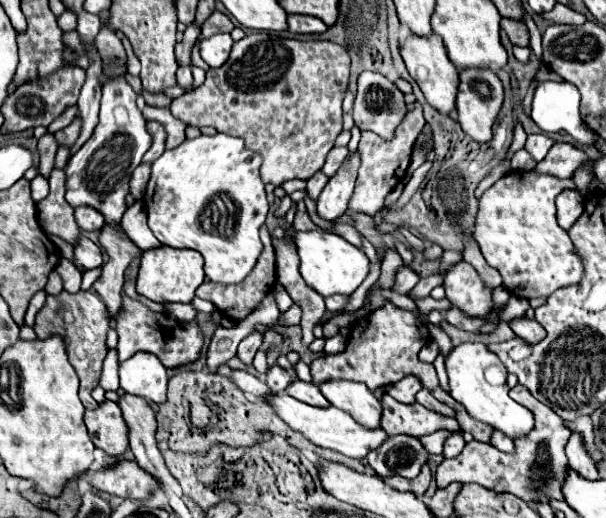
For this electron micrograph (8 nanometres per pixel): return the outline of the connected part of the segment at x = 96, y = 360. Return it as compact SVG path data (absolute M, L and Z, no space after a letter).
M62 291L60 295L46 295L46 303L38 311L36 323L34 323L34 331L36 331L38 339L44 339L52 333L60 333L62 337L66 337L66 349L68 349L70 363L80 377L80 401L84 403L86 409L98 407L98 403L92 397L92 389L100 381L102 361L108 353L106 333L108 333L110 321L112 321L108 317L110 317L110 313L108 313L106 305L94 291L78 291L74 295L68 291Z

